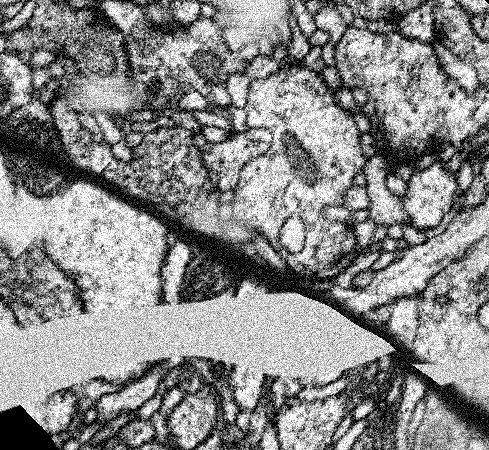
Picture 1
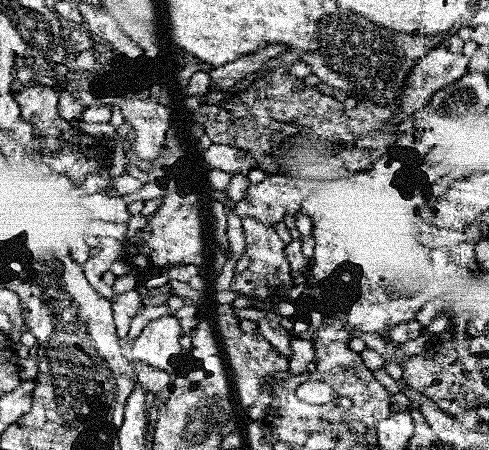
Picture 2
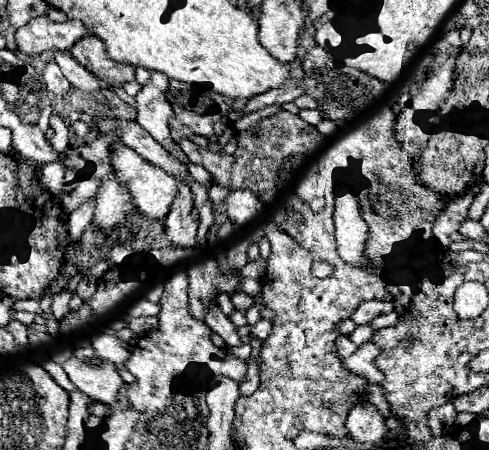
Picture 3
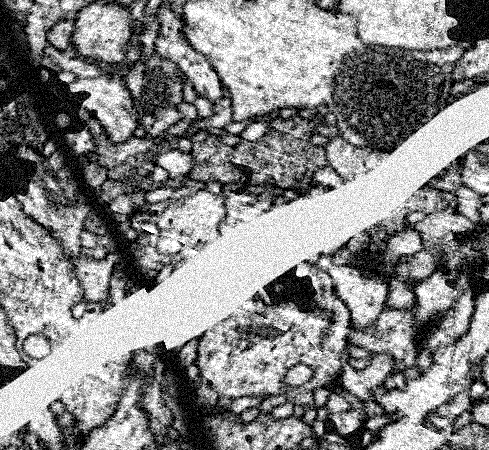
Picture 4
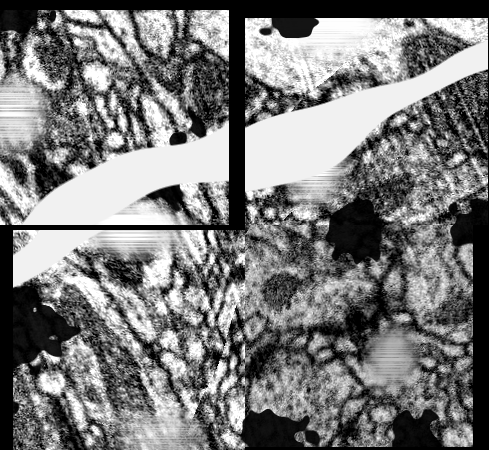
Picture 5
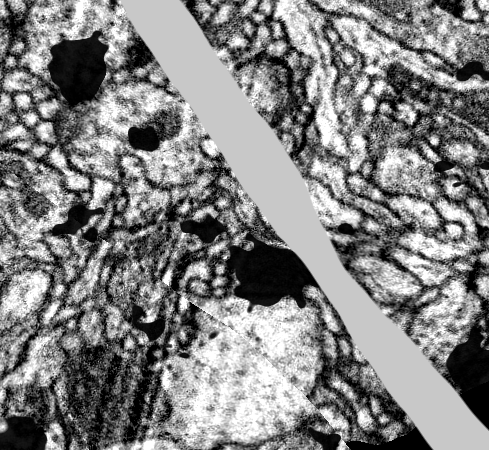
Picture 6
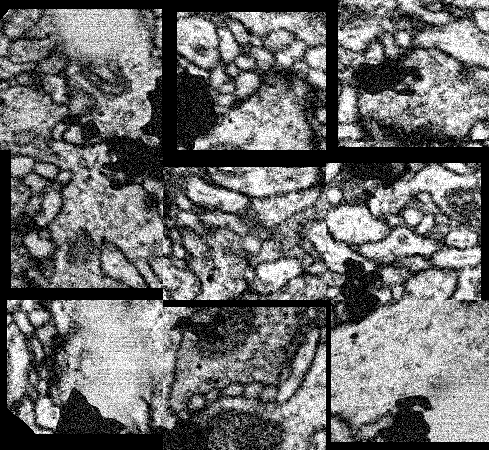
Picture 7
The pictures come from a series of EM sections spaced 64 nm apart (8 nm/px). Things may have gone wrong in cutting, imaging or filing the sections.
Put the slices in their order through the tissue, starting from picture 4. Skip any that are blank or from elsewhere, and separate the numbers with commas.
4, 1, 6, 5, 2, 7, 3

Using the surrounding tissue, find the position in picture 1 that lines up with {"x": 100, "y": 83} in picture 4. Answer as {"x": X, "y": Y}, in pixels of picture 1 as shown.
{"x": 233, "y": 392}

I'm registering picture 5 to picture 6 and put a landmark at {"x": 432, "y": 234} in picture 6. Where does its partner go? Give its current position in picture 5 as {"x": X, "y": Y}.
{"x": 94, "y": 48}

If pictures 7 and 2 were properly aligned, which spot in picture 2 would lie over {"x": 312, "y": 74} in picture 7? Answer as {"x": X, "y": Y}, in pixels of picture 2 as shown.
{"x": 100, "y": 250}

